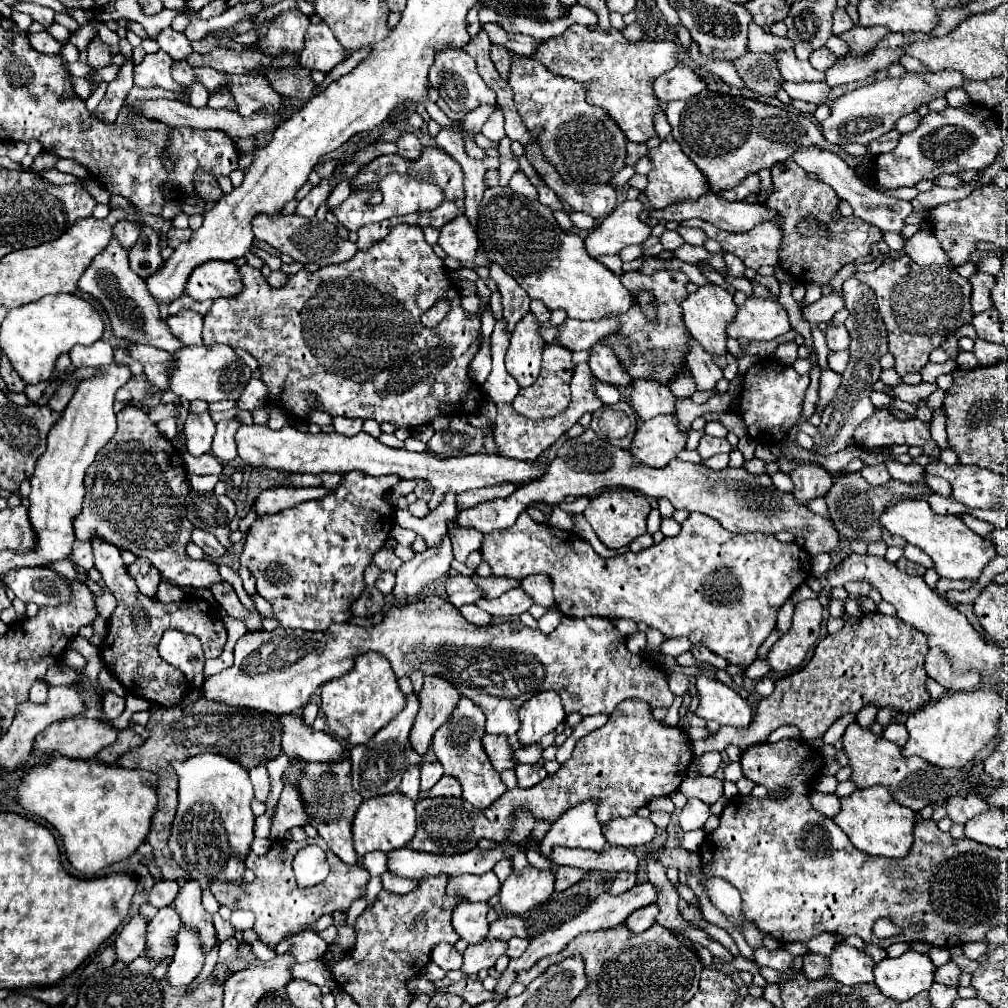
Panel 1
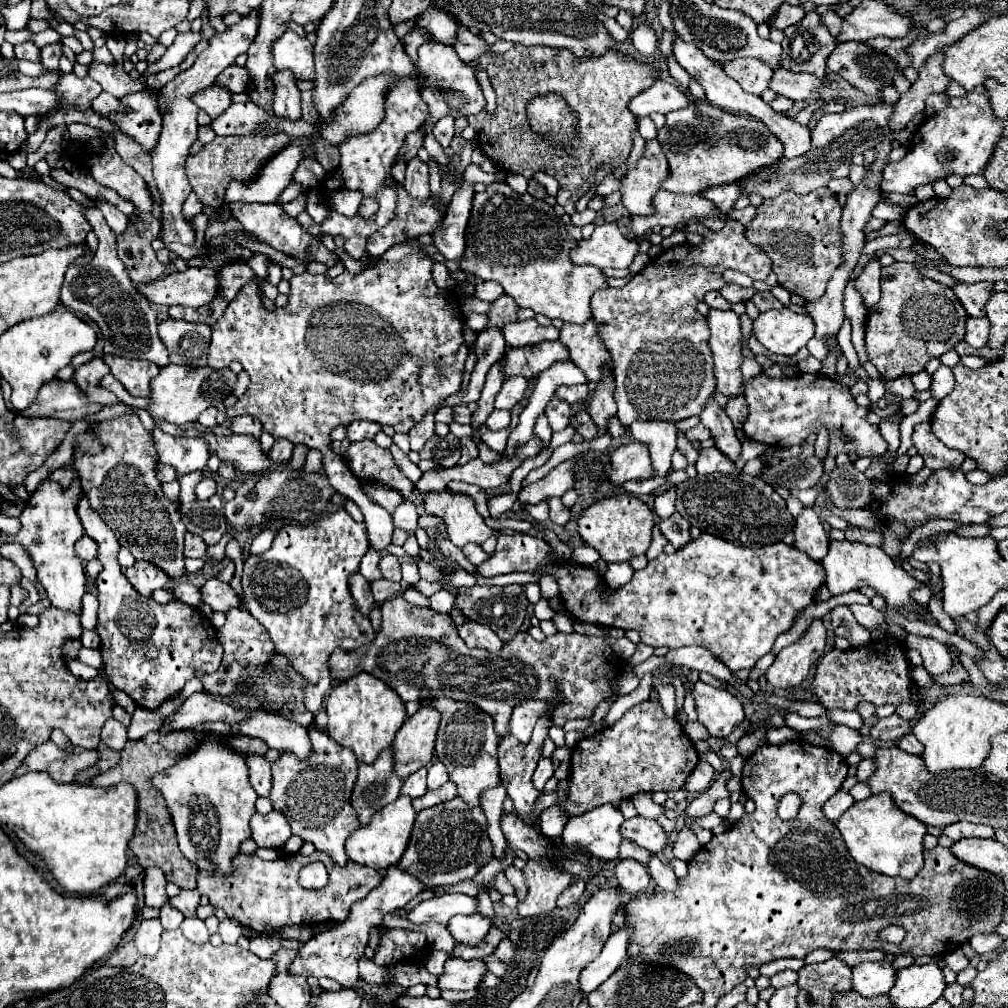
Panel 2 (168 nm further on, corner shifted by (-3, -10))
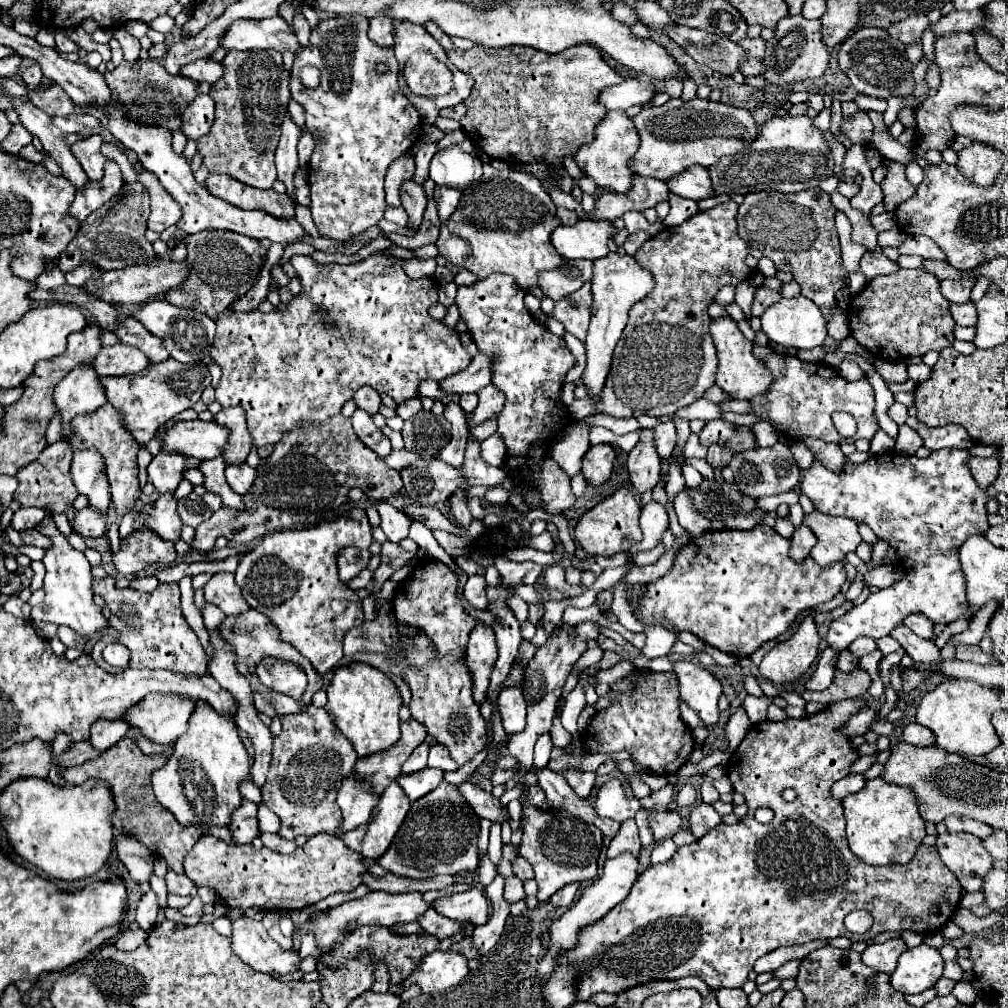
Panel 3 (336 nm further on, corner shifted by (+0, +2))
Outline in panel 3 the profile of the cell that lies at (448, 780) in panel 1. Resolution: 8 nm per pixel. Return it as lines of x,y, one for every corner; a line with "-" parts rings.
424,769
424,771
416,771
412,775
398,775
396,783
404,789
404,793
408,795
410,801
416,801
424,795
428,795
434,787
438,787
438,783
442,781
442,771
440,769

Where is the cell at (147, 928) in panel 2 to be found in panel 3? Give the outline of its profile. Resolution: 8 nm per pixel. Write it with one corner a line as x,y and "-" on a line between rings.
152,891
144,893
140,903
138,903
138,909
136,909
136,921
142,929
150,929
156,921
156,915
158,915
158,903
156,903
156,895
152,895

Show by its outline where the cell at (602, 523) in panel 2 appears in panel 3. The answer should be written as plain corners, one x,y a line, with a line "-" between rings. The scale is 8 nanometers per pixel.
622,487
614,495
610,495
608,499
604,499
596,507
592,507
590,511
586,511
580,517
580,521
574,529
574,535
576,535
580,547
586,553
610,557
610,555
616,555
616,553
624,553
634,543
642,541
642,531
640,531
640,525
638,525
638,517
640,517
640,505
638,505
634,493
628,487

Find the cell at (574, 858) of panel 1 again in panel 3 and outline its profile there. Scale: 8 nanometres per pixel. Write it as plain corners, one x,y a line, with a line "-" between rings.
468,781
460,783
458,787
460,787
460,795
464,795
466,803
476,811
478,817
486,817
494,823
502,823
502,805
492,793
486,793

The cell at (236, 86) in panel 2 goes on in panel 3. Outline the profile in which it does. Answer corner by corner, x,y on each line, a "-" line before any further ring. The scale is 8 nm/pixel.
198,59
196,63
188,63
188,67
184,67
184,71
180,71
182,77
194,79
198,83
206,81
206,83
216,83
222,77
222,65
220,61
210,61
210,59

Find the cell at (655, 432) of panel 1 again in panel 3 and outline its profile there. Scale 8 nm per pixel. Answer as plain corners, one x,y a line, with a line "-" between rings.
608,443
592,445
582,459
582,475
594,487
608,481
614,467
616,467
616,449

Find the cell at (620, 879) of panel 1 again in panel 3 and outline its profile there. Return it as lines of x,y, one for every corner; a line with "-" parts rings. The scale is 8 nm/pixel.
628,819
620,825
620,831
616,833
616,837
610,841
610,847
608,847
608,857
616,857
624,851
628,853
634,853
638,855
640,853
640,839
638,839
638,827
636,827
636,821
634,819

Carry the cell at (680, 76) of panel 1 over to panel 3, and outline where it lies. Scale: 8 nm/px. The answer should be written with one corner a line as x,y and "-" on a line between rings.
624,79
618,85
604,87
598,95
598,103
604,103
604,109
622,109
626,111
632,105
644,105
654,95
654,85
638,79

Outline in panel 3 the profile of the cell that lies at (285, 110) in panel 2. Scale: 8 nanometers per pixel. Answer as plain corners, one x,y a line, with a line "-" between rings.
286,115
284,123
282,123
280,145
276,149
276,169
278,169
278,179
286,185
286,195
292,199
292,203
296,203
296,197
294,197
294,173
298,169
296,143
298,143
300,133
302,133
302,129
292,123
290,115

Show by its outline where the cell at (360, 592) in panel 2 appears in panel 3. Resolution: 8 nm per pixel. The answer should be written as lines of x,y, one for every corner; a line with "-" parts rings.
348,547
344,551
340,551
340,559
338,559
338,571
340,571
340,579
344,583
348,583
350,579
354,579
362,569
366,569
368,561
370,561
370,551
368,549
356,549
356,547

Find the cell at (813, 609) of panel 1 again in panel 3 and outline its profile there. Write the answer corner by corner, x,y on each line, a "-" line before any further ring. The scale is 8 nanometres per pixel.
806,617
790,639
778,643
772,651
766,653
758,665
760,675
774,685
786,685
800,679
816,659
818,643
820,637
816,623
812,617

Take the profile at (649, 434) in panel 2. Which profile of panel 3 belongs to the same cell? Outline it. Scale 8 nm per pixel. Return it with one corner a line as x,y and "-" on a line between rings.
652,429
640,431
640,443
628,455
630,483
638,495
654,489
660,479
660,457
652,443

